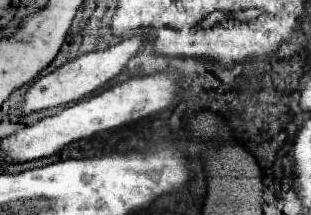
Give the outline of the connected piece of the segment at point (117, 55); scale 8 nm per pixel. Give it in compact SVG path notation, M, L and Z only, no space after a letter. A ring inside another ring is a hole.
M130 37L114 47L108 47L104 51L96 51L96 53L88 53L82 55L62 67L58 67L56 71L40 77L34 81L34 85L26 91L24 101L22 101L22 113L34 113L34 111L42 111L42 109L50 109L62 103L70 103L76 101L88 93L92 93L96 87L104 85L108 79L112 79L114 75L118 75L122 71L122 67L128 63L128 59L138 51L140 47L140 37ZM114 63L116 63L116 73L114 73Z

